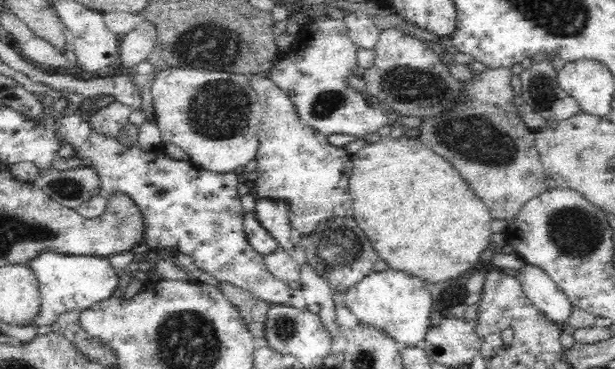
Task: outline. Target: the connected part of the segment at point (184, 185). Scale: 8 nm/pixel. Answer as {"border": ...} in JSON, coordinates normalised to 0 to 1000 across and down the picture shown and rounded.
{"border":[[[130,290],[115,309],[102,312],[94,331],[98,379],[117,393],[124,404],[124,417],[119,423],[137,431],[135,450],[154,461],[164,485],[161,520],[124,564],[132,585],[158,591],[158,585],[164,585],[166,575],[171,575],[177,534],[193,520],[207,526],[233,577],[234,645],[237,645],[234,661],[242,667],[247,680],[252,680],[255,667],[273,667],[286,683],[298,683],[298,688],[311,694],[315,702],[315,729],[338,737],[359,767],[379,770],[439,824],[462,824],[498,840],[501,824],[496,821],[493,786],[476,786],[476,780],[470,780],[467,764],[441,743],[429,713],[429,688],[418,683],[398,640],[397,569],[385,518],[390,477],[385,477],[382,466],[346,469],[324,458],[314,450],[304,425],[276,423],[259,398],[237,412],[224,390],[200,390],[192,371],[167,369],[164,360],[154,358],[143,328],[145,314],[146,304]]]}

